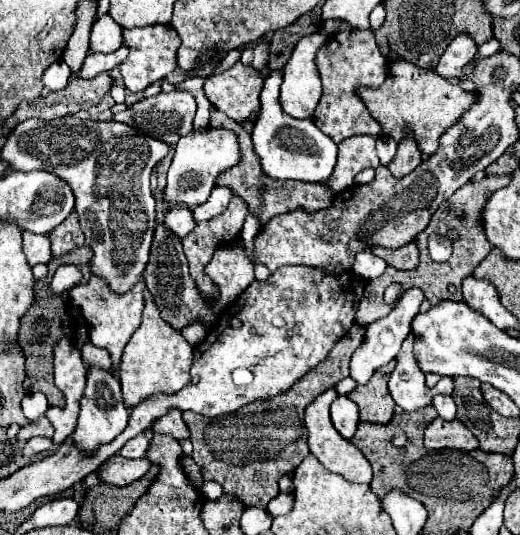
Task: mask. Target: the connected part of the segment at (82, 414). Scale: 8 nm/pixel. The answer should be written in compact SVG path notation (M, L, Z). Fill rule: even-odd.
M99 366L87 368L87 384L85 384L85 392L83 392L79 406L81 406L81 410L79 410L77 426L75 426L75 432L73 432L73 440L75 440L75 444L79 444L87 452L93 452L99 444L111 442L127 426L129 410L123 404L121 386L111 372L101 370Z

